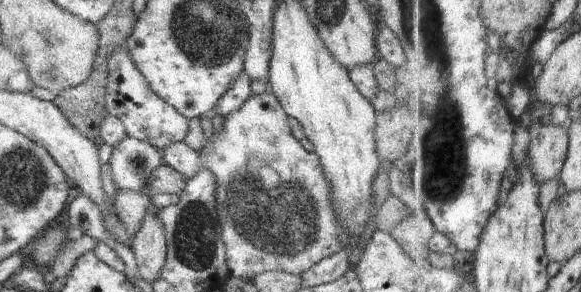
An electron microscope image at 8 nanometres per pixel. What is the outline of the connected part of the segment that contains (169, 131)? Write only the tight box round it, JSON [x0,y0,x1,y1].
[106,45,190,152]

